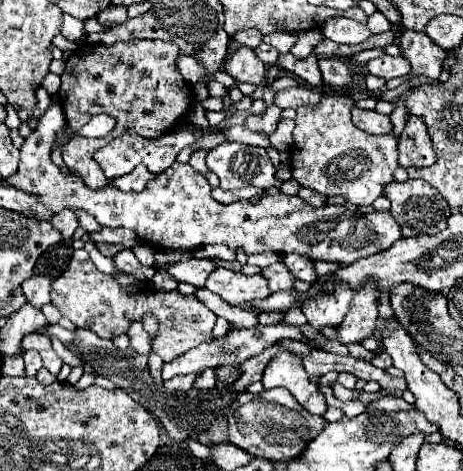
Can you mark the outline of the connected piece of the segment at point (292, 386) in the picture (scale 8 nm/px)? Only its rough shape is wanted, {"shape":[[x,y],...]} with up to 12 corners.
{"shape":[[282,350],[264,370],[266,390],[286,388],[304,410],[324,416],[326,402],[302,362]]}

